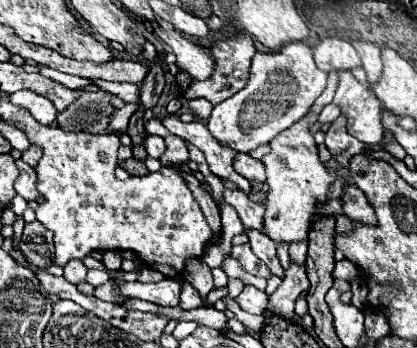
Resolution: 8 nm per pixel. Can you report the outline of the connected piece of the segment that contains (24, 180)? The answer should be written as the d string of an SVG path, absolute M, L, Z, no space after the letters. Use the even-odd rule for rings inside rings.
M18 159L16 165L20 171L20 177L16 179L16 193L26 201L34 201L40 195L36 189L36 171L30 165L26 165L22 159Z

